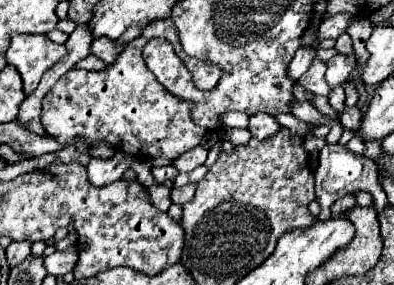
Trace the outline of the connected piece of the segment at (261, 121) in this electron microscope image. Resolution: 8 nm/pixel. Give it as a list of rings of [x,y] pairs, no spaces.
[[[256,113],[250,117],[250,123],[248,123],[248,131],[256,137],[256,139],[266,139],[270,137],[272,133],[276,133],[280,129],[280,125],[276,123],[276,119],[268,113]]]

